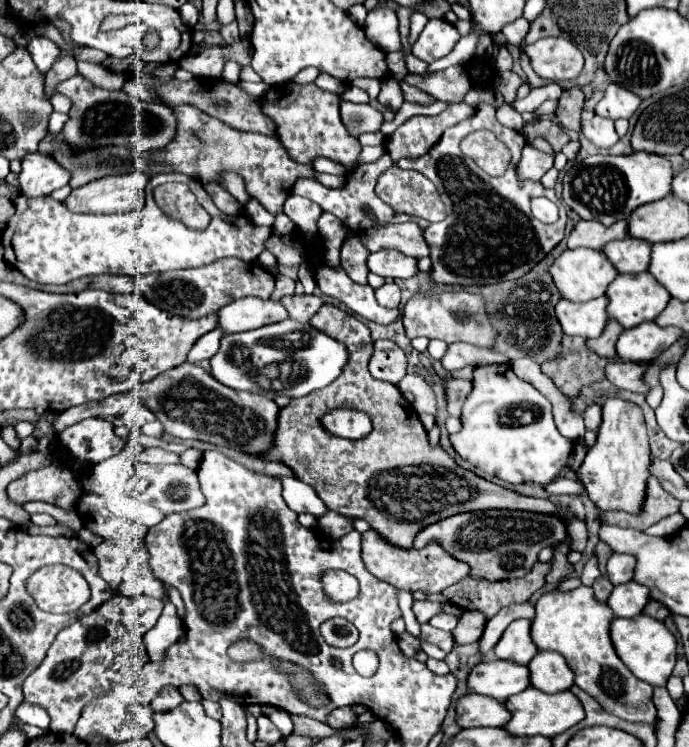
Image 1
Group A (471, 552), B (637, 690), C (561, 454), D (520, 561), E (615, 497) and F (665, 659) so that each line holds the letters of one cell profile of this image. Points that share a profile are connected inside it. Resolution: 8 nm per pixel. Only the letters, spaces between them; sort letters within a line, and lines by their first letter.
A D
B
C
E
F

